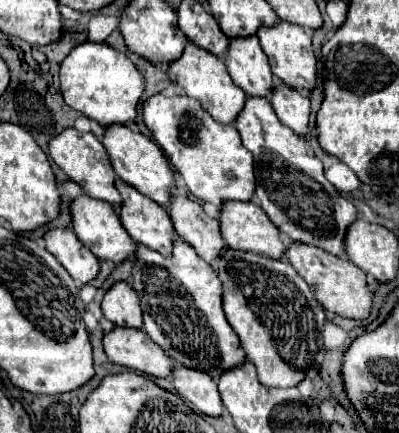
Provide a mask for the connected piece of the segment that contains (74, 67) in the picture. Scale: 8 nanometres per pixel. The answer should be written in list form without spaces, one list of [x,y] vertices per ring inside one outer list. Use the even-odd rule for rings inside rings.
[[[89,40],[77,44],[63,60],[59,80],[65,102],[73,110],[97,120],[101,126],[127,124],[137,116],[135,110],[143,92],[143,76],[123,52],[107,44]]]

